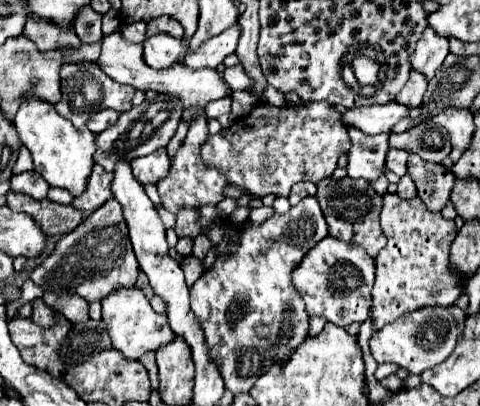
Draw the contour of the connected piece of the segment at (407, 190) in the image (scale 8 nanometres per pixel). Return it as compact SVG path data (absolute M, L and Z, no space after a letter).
M409 174L401 176L401 180L399 180L399 188L397 188L397 194L399 194L401 198L405 198L405 200L417 196L417 188L413 186L413 180L411 180Z

